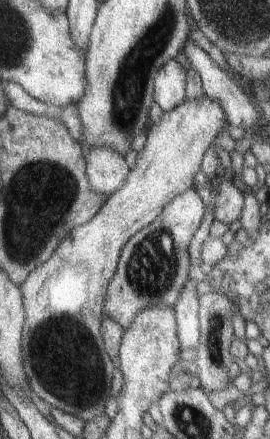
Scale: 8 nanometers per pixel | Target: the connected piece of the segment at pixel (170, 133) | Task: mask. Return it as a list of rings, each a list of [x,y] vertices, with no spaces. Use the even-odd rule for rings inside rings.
[[[206,96],[188,99],[177,109],[164,113],[158,123],[148,127],[147,143],[139,152],[137,164],[131,168],[125,186],[107,198],[105,206],[93,220],[72,230],[62,240],[53,257],[21,284],[26,312],[23,334],[25,371],[29,386],[52,407],[74,414],[86,422],[104,415],[104,404],[111,397],[110,384],[116,366],[104,348],[101,325],[104,322],[107,290],[117,274],[122,250],[130,238],[154,223],[174,198],[194,188],[194,176],[201,170],[202,158],[207,150],[217,149],[214,148],[214,140],[225,124],[228,125],[228,115],[222,111],[221,104]]]

